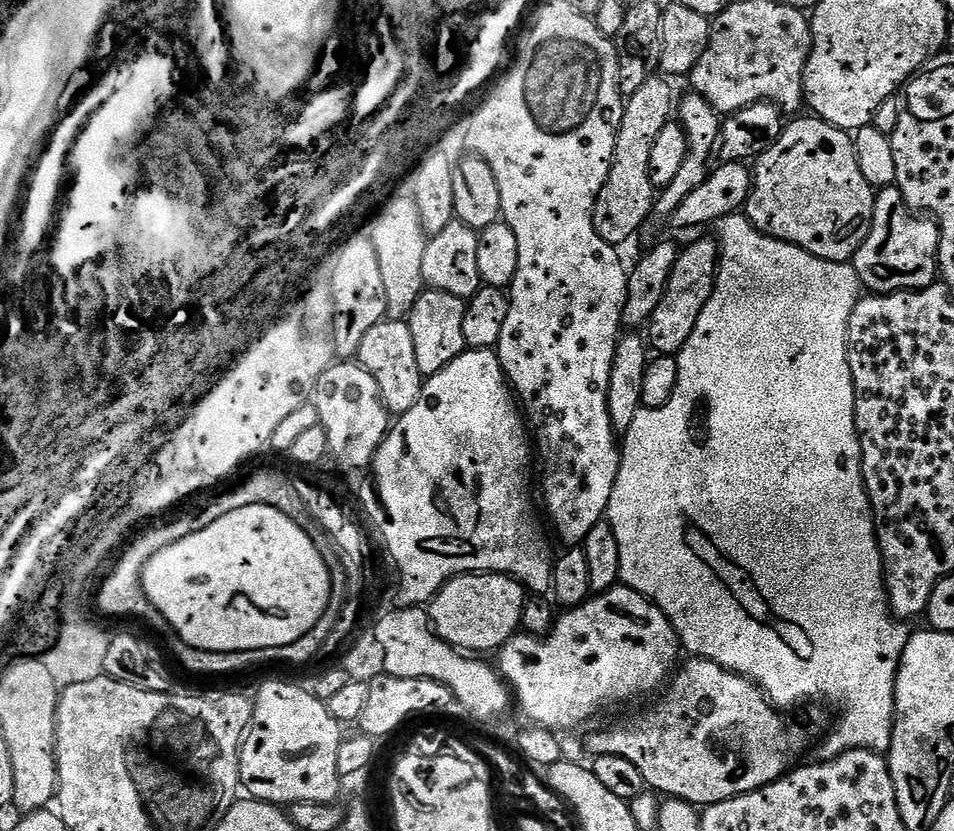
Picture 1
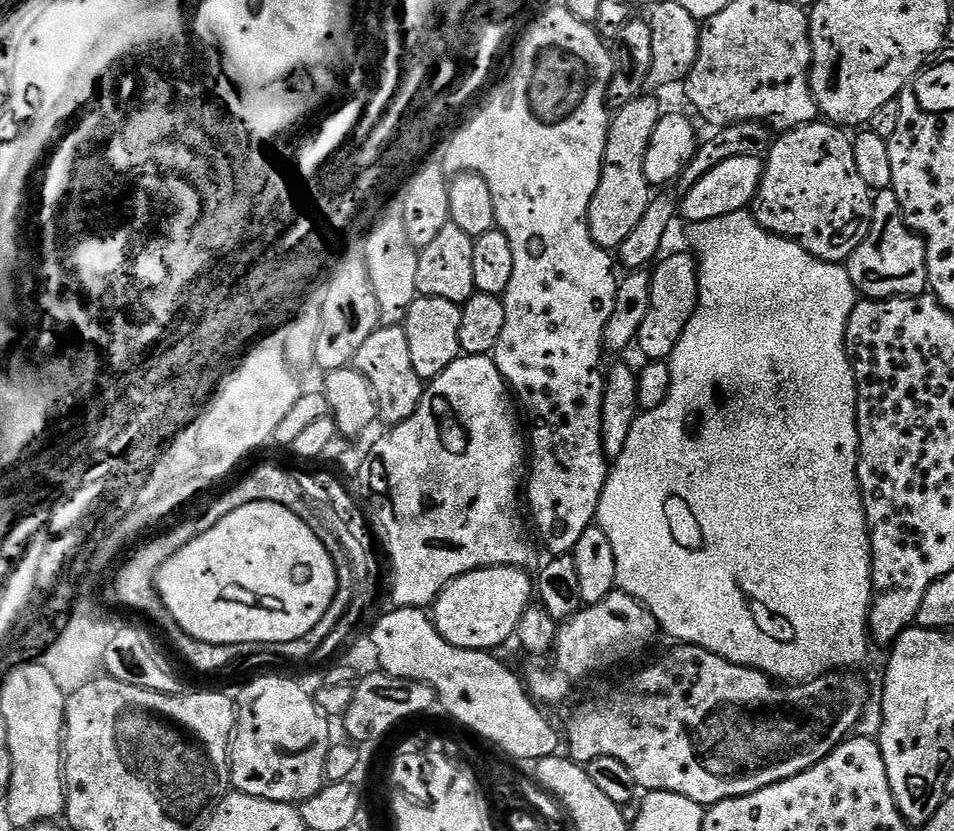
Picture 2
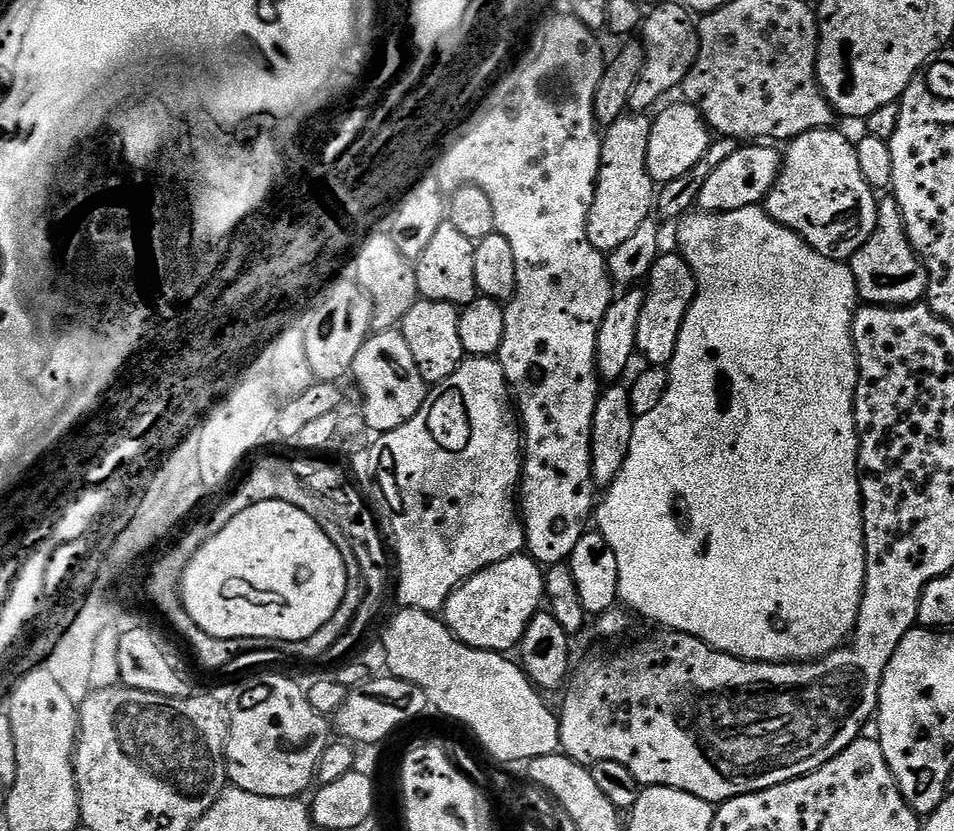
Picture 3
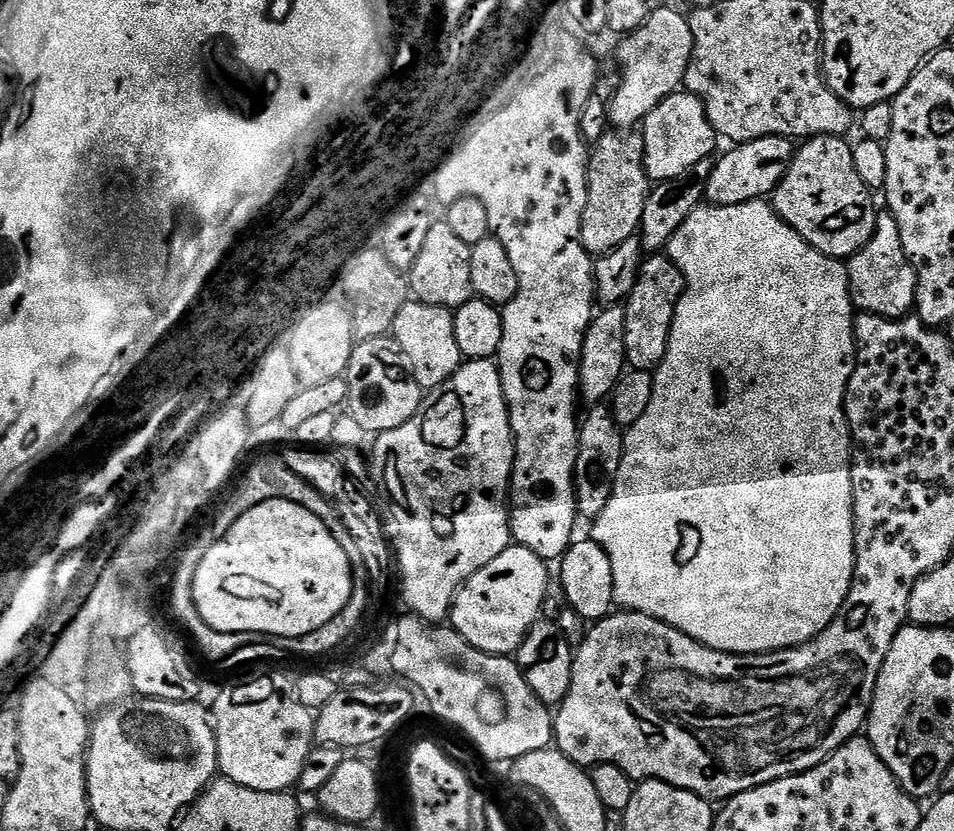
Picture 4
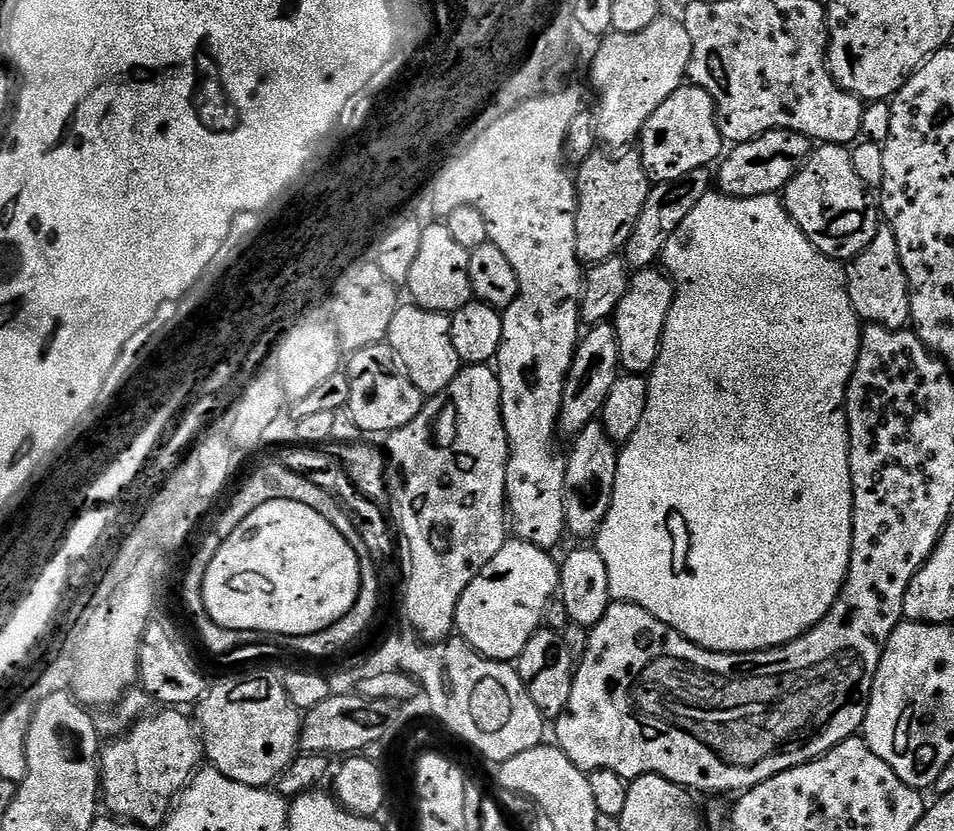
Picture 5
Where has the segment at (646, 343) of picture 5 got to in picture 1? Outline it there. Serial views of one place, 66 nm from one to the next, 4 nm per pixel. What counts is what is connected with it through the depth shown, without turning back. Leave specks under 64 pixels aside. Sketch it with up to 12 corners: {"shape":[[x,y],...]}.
{"shape":[[715,239],[679,249],[646,325],[647,343],[676,356],[716,284]]}

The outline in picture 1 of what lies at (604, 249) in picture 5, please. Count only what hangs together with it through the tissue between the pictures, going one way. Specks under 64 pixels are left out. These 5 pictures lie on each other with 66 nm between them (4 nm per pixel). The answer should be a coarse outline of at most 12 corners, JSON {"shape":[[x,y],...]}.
{"shape":[[671,83],[627,97],[594,230],[626,243],[654,212],[650,150],[674,112]]}

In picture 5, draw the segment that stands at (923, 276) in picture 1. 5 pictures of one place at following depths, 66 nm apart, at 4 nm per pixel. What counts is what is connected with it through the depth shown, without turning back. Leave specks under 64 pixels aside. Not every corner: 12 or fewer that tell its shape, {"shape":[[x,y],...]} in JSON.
{"shape":[[882,226],[847,265],[861,321],[909,327],[908,279]]}

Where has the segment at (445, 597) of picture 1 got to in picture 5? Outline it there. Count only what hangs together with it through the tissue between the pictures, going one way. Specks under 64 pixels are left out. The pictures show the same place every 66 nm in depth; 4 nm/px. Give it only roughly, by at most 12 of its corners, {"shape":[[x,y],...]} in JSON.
{"shape":[[509,539],[466,586],[455,631],[516,662],[560,570]]}

